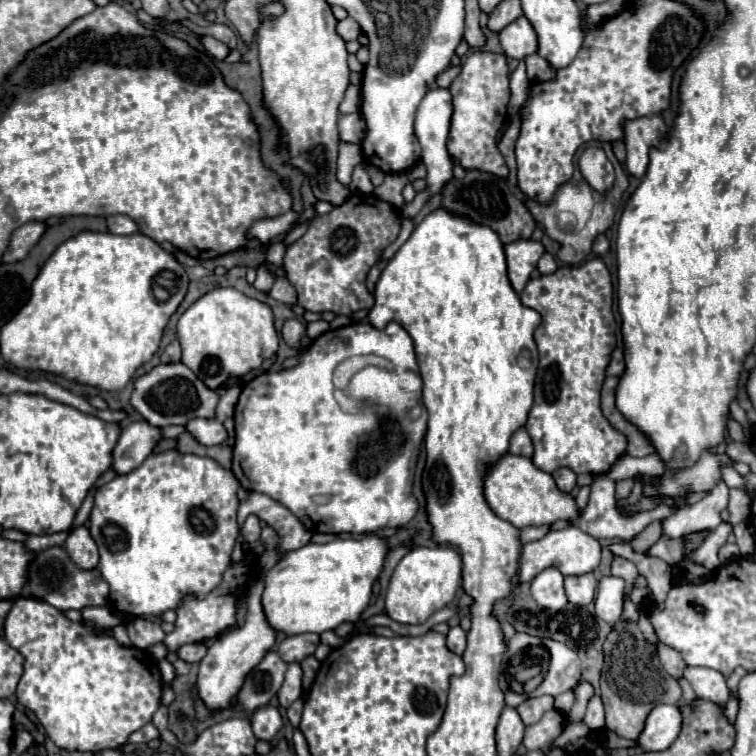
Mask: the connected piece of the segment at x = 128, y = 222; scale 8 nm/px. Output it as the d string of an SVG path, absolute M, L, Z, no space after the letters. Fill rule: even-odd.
M108 215L106 217L108 231L114 235L132 235L138 231L138 225L128 215Z

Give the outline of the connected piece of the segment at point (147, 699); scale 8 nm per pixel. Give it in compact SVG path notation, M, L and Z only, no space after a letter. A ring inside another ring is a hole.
M16 597L4 621L4 639L10 647L22 653L24 671L16 687L16 699L30 709L48 737L68 751L104 751L120 749L128 737L146 725L156 713L162 697L162 677L156 659L136 647L122 647L112 635L104 635L86 623L72 623L64 613L50 607L46 601L32 597Z

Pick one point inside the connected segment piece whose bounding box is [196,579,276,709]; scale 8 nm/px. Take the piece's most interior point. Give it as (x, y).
(229, 659)

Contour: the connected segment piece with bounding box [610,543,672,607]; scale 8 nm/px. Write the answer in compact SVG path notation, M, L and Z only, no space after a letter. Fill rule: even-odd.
M628 543L612 545L610 549L614 553L618 553L620 557L632 561L638 567L638 571L648 579L648 587L652 589L654 597L658 599L658 605L662 607L662 601L664 601L668 589L672 587L672 567L666 561L658 559L658 557L636 553Z

